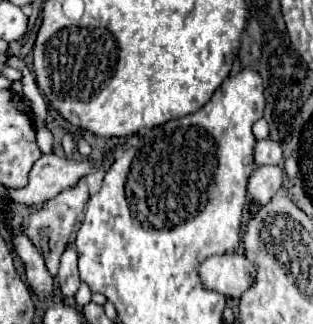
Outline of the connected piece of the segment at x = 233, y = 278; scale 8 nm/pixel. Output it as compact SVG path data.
M241 252L211 256L201 262L197 272L205 288L233 300L237 300L255 280L255 268Z

